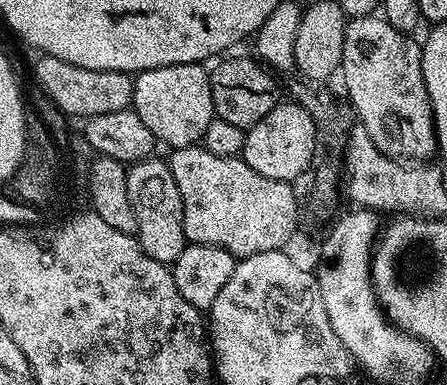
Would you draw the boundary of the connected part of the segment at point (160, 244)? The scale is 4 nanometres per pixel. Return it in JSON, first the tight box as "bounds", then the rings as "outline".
{"bounds":[126,158,186,266],"outline":[[[149,158],[127,165],[126,190],[130,194],[130,206],[134,206],[136,239],[142,250],[158,262],[169,266],[176,263],[178,254],[186,246],[184,239],[184,207],[182,194],[178,194],[178,182],[170,170],[167,159]]]}

